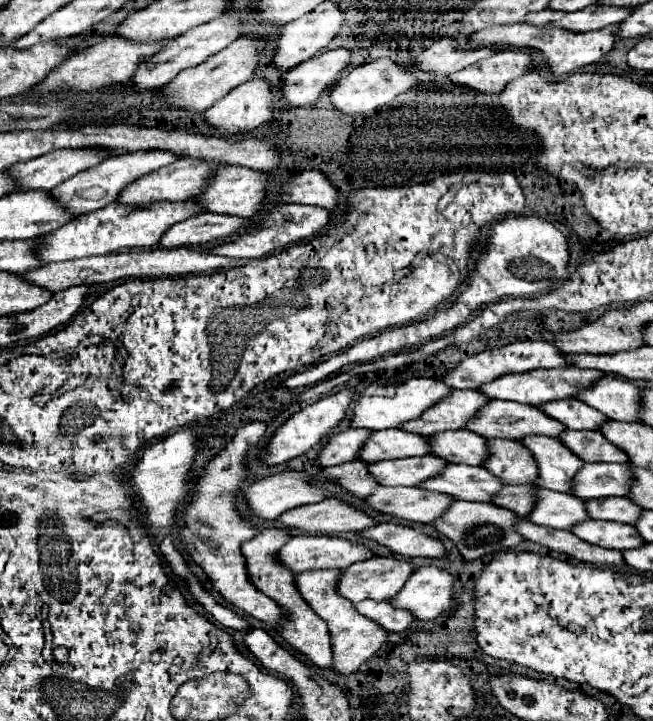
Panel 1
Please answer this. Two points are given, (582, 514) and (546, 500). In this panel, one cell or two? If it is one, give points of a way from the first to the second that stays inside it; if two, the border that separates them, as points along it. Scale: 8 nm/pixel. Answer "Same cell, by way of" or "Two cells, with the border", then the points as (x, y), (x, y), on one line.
Same cell, by way of (564, 500)

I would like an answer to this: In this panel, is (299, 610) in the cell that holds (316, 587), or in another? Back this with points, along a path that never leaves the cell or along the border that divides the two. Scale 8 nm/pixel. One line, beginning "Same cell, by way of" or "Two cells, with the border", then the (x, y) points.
Two cells, with the border (295, 574), (298, 591), (308, 602), (308, 605), (327, 623), (332, 642), (333, 668)

